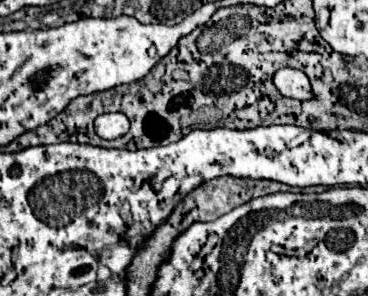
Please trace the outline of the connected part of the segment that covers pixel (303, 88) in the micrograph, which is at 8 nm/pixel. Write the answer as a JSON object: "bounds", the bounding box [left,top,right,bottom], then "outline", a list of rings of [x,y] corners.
{"bounds":[273,68,315,100],"outline":[[[279,68],[273,76],[273,84],[287,98],[295,98],[295,100],[315,98],[307,74],[295,68]]]}

